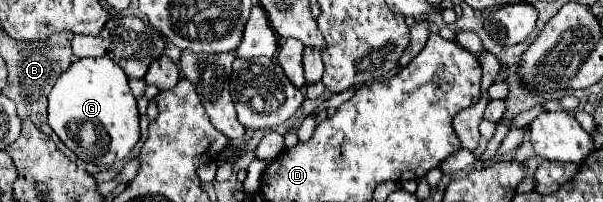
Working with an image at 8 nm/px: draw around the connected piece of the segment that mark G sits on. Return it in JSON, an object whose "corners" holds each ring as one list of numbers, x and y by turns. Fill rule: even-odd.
{"corners":[[82,58,72,62,70,70,56,80,48,96,48,124,82,162,90,164,124,160,140,140,138,116,128,78,110,58]]}

